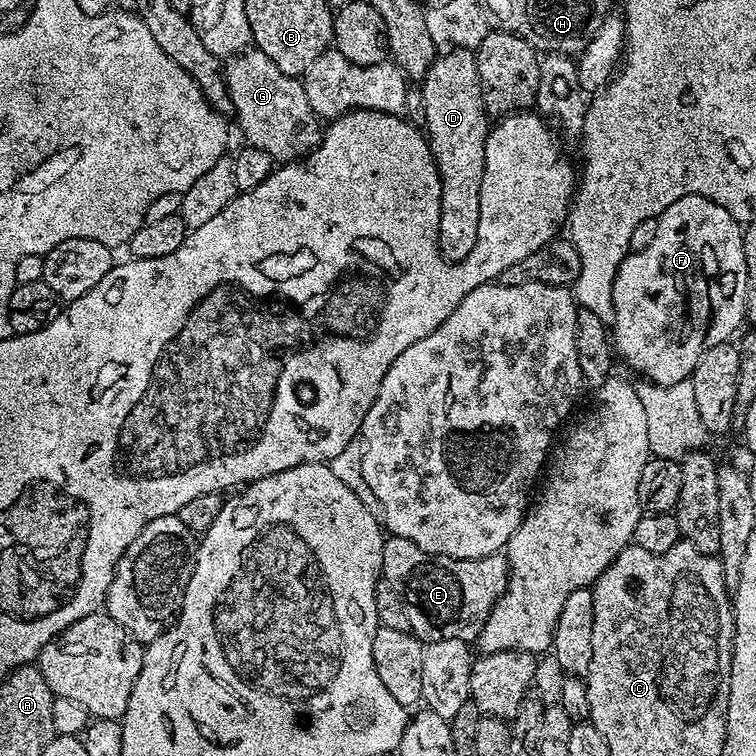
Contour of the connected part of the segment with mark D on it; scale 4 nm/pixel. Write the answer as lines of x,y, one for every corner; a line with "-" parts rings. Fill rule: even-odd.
459,48
457,50
448,50
437,55
436,61
430,66
430,70
422,81
424,87
424,120
428,123
426,127
426,139
428,148
432,152
432,158
436,162
436,168
440,172
440,217
438,218
438,230
440,231
440,252
443,253
446,260
455,262
466,258
466,254
470,254
470,250
474,250
474,246
478,242
478,218
484,209
484,199
482,198
482,182
484,181
484,167
486,166
486,146
490,143
490,117
484,108
484,99
482,98
482,86
478,78
478,62
476,61
475,51
467,48

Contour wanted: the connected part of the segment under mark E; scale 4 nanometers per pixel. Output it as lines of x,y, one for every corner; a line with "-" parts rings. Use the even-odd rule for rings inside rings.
389,535
384,541
380,570
383,579
388,580
406,602
410,631
424,644
438,642
442,638
475,641
496,601
508,589
507,555
455,560
430,554
414,546
414,542
394,535

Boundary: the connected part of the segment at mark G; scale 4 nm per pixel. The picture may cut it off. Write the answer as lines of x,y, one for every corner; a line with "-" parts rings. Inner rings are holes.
245,50
229,59
223,69
240,132
253,148
264,148
276,162
307,157
322,139
322,124
306,102
306,90
297,77
282,74
266,54

